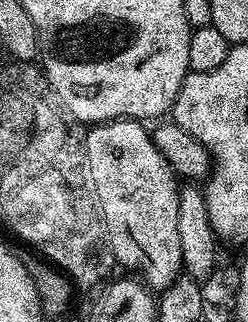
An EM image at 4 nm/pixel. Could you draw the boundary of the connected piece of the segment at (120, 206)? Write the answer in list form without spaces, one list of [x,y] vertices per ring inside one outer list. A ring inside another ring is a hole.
[[[136,119],[94,124],[86,132],[85,150],[114,262],[118,266],[126,265],[127,268],[134,269],[129,270],[134,274],[142,273],[137,275],[143,278],[144,284],[150,290],[160,291],[167,288],[183,269],[179,251],[179,178],[167,163],[167,159],[163,159],[150,130],[145,128],[146,126]]]

